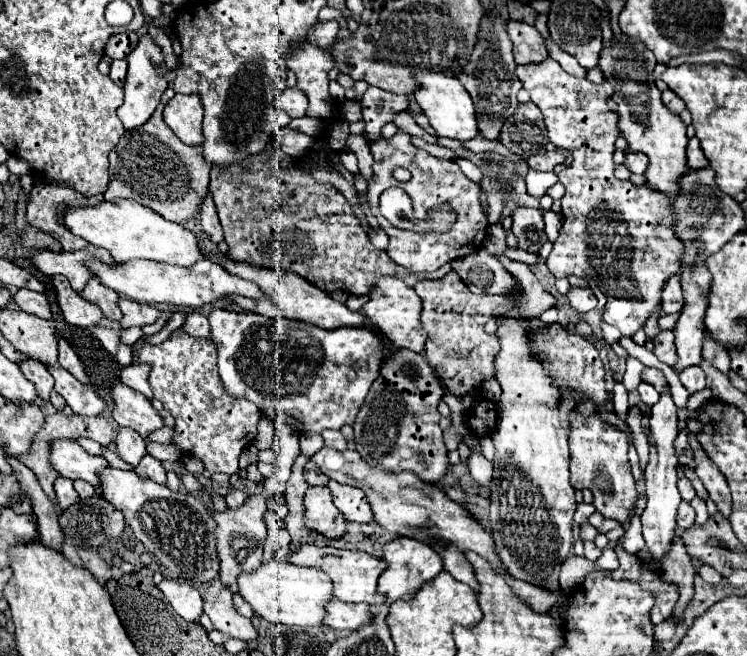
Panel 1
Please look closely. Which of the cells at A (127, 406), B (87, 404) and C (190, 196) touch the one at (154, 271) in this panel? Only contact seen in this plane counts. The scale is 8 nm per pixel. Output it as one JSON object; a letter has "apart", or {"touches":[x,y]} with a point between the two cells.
{"A":"apart","B":"apart","C":"apart"}

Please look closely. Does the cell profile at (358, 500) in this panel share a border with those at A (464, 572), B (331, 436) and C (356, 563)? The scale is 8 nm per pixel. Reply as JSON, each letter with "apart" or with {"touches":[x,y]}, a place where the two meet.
{"A":{"touches":[358,488]},"B":"apart","C":"apart"}

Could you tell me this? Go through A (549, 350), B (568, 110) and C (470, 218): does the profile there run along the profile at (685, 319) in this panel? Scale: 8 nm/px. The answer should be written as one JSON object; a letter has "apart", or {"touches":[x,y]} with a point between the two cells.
{"A":"apart","B":{"touches":[679,257]},"C":"apart"}

